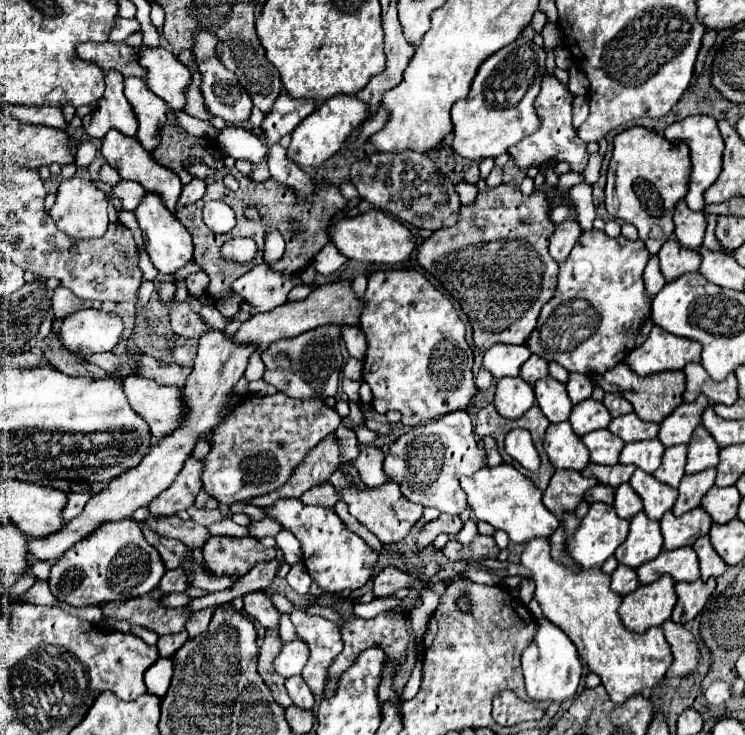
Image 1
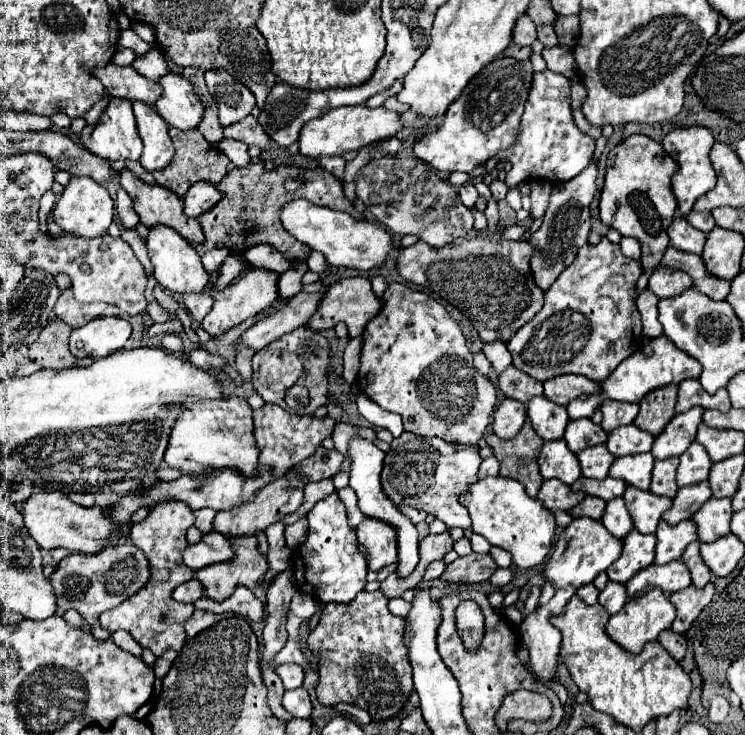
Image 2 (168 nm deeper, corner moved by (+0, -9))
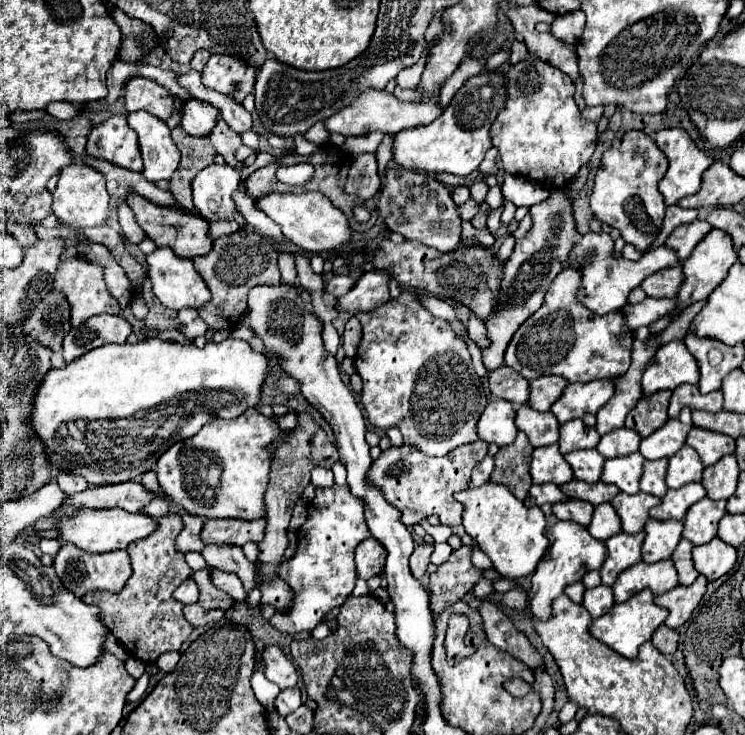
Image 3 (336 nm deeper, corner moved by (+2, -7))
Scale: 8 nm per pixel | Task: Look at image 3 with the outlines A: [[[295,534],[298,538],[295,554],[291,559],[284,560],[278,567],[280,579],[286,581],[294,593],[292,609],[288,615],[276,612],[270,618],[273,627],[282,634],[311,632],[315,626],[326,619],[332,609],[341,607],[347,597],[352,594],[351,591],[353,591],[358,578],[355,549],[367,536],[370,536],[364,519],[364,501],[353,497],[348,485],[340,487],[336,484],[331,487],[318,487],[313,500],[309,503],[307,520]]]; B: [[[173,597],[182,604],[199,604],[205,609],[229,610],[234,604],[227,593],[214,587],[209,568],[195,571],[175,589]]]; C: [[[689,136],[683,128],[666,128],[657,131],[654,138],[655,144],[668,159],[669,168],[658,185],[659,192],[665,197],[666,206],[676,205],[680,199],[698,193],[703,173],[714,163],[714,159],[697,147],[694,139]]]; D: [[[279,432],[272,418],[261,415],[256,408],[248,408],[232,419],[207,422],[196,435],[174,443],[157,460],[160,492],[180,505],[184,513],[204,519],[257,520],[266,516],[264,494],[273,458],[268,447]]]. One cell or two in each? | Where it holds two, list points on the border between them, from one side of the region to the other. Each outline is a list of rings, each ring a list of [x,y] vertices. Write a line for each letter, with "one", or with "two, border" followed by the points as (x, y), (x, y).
A: one
B: two, border (192, 575), (192, 579), (198, 589), (198, 603)
C: one
D: one

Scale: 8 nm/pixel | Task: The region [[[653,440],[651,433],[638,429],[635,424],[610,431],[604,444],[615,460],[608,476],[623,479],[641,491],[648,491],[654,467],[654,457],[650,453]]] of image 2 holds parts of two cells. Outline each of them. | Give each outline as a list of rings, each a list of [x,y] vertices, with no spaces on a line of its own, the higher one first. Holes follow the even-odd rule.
[[[629,424],[610,431],[604,444],[608,453],[617,458],[650,452],[653,440],[651,433],[638,429],[635,424]]]
[[[650,452],[639,453],[635,456],[617,457],[609,468],[608,476],[623,479],[628,485],[635,486],[641,491],[650,489],[654,467],[654,457]]]

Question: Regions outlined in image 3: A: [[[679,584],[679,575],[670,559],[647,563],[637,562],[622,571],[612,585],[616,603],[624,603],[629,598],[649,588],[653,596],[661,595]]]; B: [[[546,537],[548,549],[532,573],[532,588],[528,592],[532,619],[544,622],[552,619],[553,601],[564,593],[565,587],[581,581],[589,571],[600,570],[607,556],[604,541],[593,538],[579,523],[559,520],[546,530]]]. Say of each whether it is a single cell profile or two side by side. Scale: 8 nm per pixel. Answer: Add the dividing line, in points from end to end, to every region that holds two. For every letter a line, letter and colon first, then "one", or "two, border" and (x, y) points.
A: one
B: one

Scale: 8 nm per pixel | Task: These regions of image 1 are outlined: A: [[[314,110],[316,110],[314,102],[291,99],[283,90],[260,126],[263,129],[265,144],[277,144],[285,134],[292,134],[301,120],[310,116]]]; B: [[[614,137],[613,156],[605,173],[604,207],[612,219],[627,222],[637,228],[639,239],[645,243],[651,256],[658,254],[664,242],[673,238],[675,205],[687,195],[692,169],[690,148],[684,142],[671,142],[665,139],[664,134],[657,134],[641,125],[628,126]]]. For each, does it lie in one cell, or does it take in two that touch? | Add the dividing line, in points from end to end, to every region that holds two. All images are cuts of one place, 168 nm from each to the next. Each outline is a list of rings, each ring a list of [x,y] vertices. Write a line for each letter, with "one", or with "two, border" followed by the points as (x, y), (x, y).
A: one
B: one

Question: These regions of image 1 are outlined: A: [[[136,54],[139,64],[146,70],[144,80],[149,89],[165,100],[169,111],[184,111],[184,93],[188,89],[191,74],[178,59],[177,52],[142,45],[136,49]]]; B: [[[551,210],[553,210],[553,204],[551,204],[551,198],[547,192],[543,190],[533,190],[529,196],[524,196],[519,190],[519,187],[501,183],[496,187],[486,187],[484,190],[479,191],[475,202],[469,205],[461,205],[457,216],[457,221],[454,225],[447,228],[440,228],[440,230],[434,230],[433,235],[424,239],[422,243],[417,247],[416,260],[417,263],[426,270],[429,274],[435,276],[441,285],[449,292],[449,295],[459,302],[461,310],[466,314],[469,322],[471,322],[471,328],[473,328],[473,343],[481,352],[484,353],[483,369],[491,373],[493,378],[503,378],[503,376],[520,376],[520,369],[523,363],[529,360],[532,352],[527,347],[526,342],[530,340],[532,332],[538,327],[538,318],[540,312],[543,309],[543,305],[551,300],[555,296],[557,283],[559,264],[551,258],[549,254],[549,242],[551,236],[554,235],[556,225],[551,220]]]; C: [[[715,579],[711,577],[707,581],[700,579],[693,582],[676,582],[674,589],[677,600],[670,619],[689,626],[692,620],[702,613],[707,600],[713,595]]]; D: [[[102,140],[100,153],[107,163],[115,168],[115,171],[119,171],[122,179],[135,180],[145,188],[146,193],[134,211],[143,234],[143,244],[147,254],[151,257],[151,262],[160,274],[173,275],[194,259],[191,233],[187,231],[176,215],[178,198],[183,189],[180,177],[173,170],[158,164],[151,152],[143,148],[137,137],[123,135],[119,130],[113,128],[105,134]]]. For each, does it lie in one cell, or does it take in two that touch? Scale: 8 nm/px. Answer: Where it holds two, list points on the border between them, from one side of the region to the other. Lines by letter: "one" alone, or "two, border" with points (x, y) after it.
A: one
B: two, border (525, 345), (495, 343), (483, 352)
C: one
D: two, border (146, 192), (152, 191), (157, 194), (162, 199), (163, 204), (175, 213)

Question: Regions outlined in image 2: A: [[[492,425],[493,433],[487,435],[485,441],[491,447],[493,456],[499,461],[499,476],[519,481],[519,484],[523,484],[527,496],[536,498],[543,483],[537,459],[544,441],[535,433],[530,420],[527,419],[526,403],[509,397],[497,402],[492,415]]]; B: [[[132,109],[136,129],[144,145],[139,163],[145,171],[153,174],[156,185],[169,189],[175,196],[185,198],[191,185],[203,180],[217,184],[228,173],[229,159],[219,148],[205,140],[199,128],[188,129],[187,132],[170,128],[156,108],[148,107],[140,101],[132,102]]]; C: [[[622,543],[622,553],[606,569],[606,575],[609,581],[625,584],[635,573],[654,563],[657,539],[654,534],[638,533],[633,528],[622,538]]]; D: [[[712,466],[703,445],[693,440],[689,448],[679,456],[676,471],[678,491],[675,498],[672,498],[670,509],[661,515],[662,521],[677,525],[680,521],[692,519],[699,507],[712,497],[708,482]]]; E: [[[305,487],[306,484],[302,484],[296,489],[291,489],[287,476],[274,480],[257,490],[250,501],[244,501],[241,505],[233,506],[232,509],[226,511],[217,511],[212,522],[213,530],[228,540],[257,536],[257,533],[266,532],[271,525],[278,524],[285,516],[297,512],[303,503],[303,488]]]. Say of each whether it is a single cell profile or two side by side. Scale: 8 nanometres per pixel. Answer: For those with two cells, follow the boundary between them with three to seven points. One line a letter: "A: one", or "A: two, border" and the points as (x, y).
A: two, border (526, 418), (513, 438), (503, 439), (492, 433)
B: two, border (169, 127), (167, 133), (174, 146), (174, 154), (164, 168), (152, 173)
C: one
D: two, border (707, 480), (700, 480), (678, 488)
E: one

